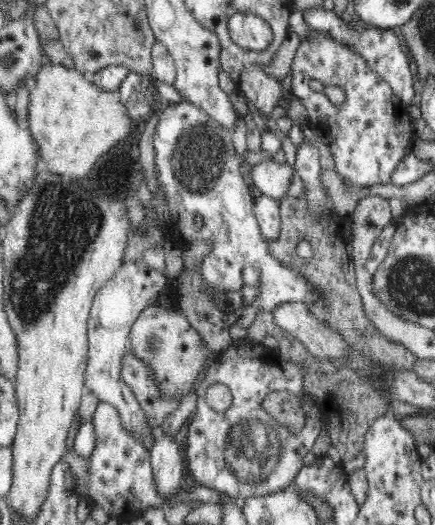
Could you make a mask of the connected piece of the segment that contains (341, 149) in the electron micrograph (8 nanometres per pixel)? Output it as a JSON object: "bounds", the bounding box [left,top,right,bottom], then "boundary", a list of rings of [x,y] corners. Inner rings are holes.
{"bounds":[291,31,414,187],"boundary":[[[313,31],[309,39],[301,41],[295,53],[291,66],[291,91],[292,95],[305,106],[308,111],[305,124],[317,134],[317,137],[329,147],[335,160],[334,171],[348,179],[353,186],[367,187],[376,183],[387,183],[390,175],[403,156],[410,153],[413,143],[414,129],[410,126],[409,117],[398,115],[399,99],[395,95],[389,82],[383,80],[375,71],[368,67],[364,58],[357,55],[355,50],[347,49],[343,43],[337,43],[323,35]],[[325,87],[339,87],[345,93],[345,101],[341,105],[331,103],[327,95],[322,92]]]}

